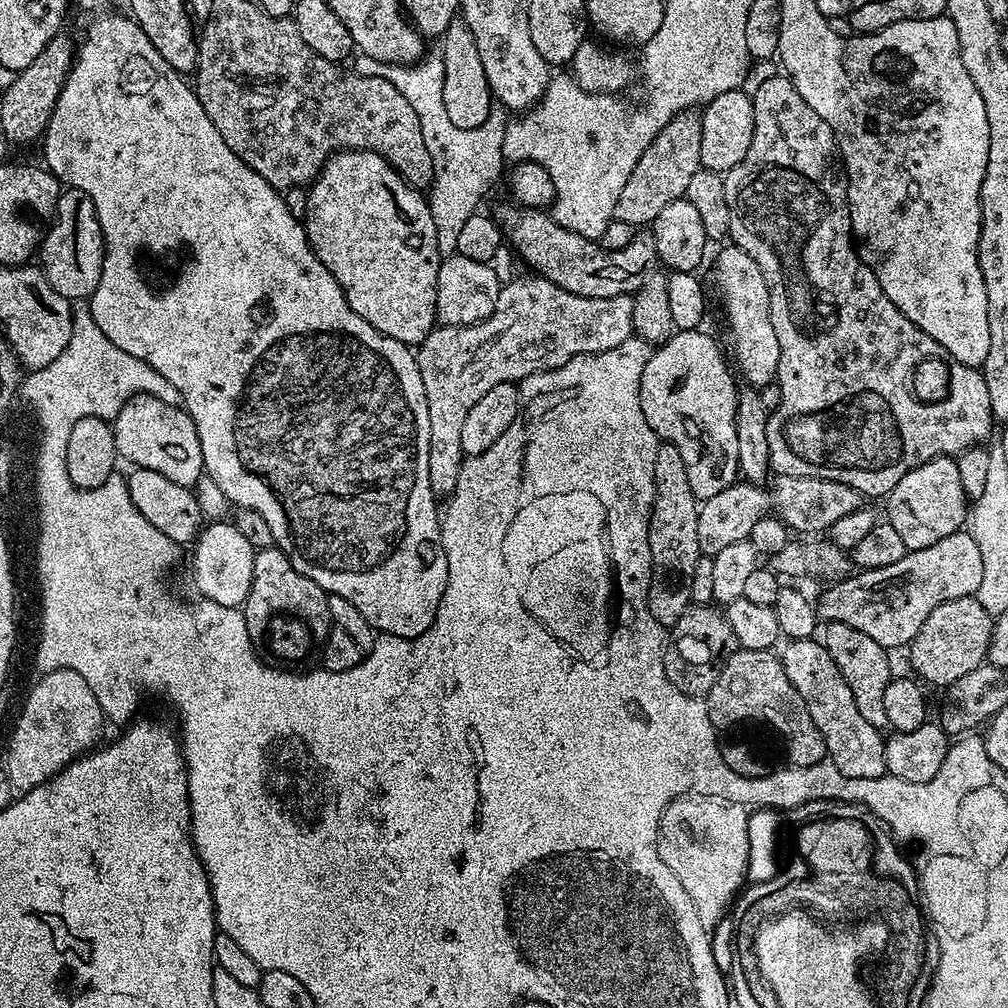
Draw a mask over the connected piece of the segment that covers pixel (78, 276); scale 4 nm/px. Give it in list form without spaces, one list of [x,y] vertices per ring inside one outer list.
[[[65,187],[61,191],[56,203],[56,214],[52,217],[40,242],[38,260],[42,265],[42,271],[50,286],[62,294],[67,300],[89,299],[95,293],[100,281],[100,271],[104,265],[104,236],[100,232],[100,223],[94,210],[94,202],[90,202],[90,194],[86,194],[77,188]]]

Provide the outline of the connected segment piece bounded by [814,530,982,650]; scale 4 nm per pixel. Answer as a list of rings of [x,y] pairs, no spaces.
[[[961,530],[942,538],[942,542],[934,542],[934,546],[905,551],[904,556],[890,566],[866,568],[836,584],[827,585],[820,601],[815,601],[814,611],[821,621],[824,620],[828,624],[845,624],[854,626],[854,630],[862,630],[862,634],[874,638],[874,642],[878,642],[878,646],[886,650],[904,650],[911,645],[918,630],[922,630],[922,622],[926,622],[926,618],[930,618],[930,613],[938,610],[942,602],[954,602],[954,598],[975,596],[978,586],[982,586],[982,554],[971,531]]]

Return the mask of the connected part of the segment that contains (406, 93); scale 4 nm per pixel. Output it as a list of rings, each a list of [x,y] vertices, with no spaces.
[[[438,48],[415,64],[388,64],[363,54],[357,55],[353,62],[352,70],[360,76],[382,77],[393,83],[417,114],[426,150],[434,165],[434,178],[427,189],[426,199],[431,208],[431,217],[434,218],[439,252],[444,258],[455,255],[463,227],[471,223],[482,196],[506,167],[504,142],[508,125],[507,111],[502,104],[494,102],[481,126],[458,127],[451,122],[442,95],[445,88],[444,54]]]

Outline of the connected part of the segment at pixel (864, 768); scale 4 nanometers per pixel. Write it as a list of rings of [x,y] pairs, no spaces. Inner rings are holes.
[[[816,638],[788,640],[785,645],[779,658],[786,670],[786,678],[790,678],[790,682],[794,682],[794,690],[802,694],[806,710],[810,710],[810,718],[814,718],[814,726],[818,726],[826,742],[827,759],[838,766],[846,778],[878,778],[885,775],[885,737],[881,729],[870,726],[870,722],[862,718],[854,702],[854,694],[850,694],[850,686],[846,686],[846,678],[842,678],[828,649]]]

